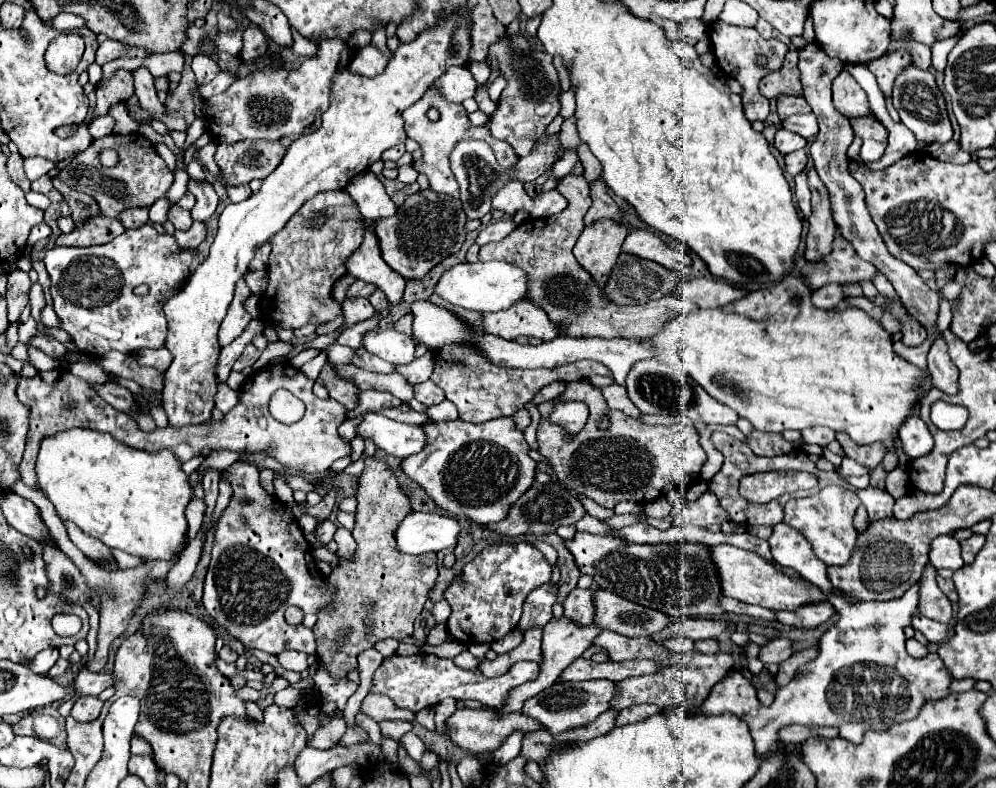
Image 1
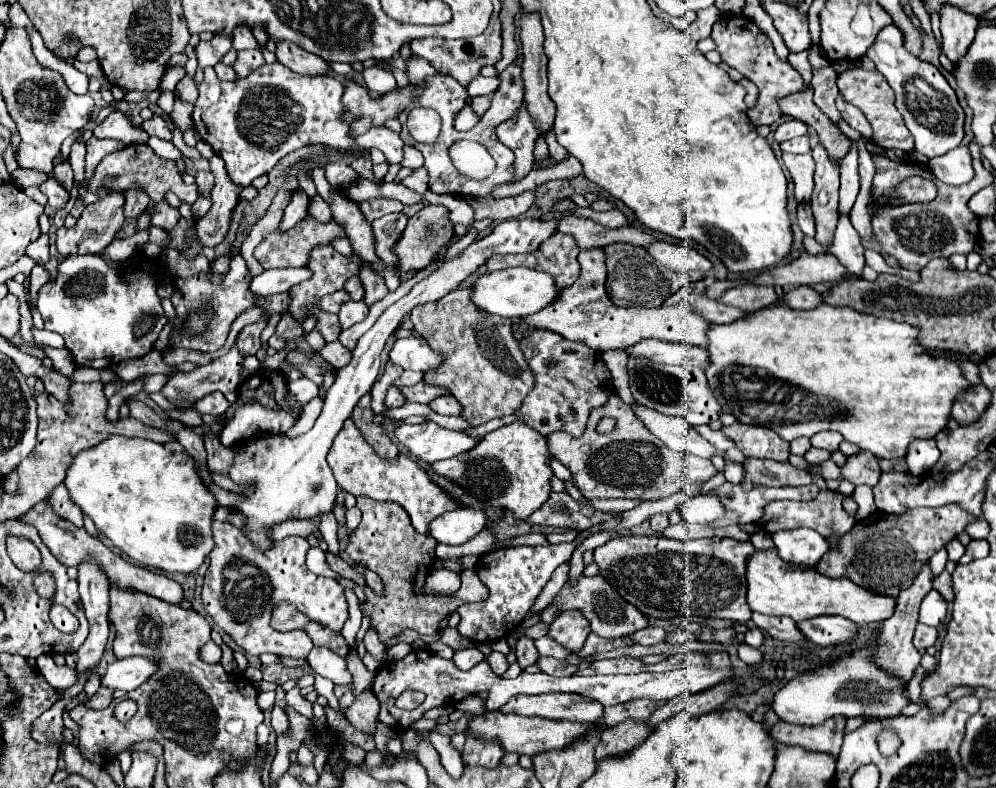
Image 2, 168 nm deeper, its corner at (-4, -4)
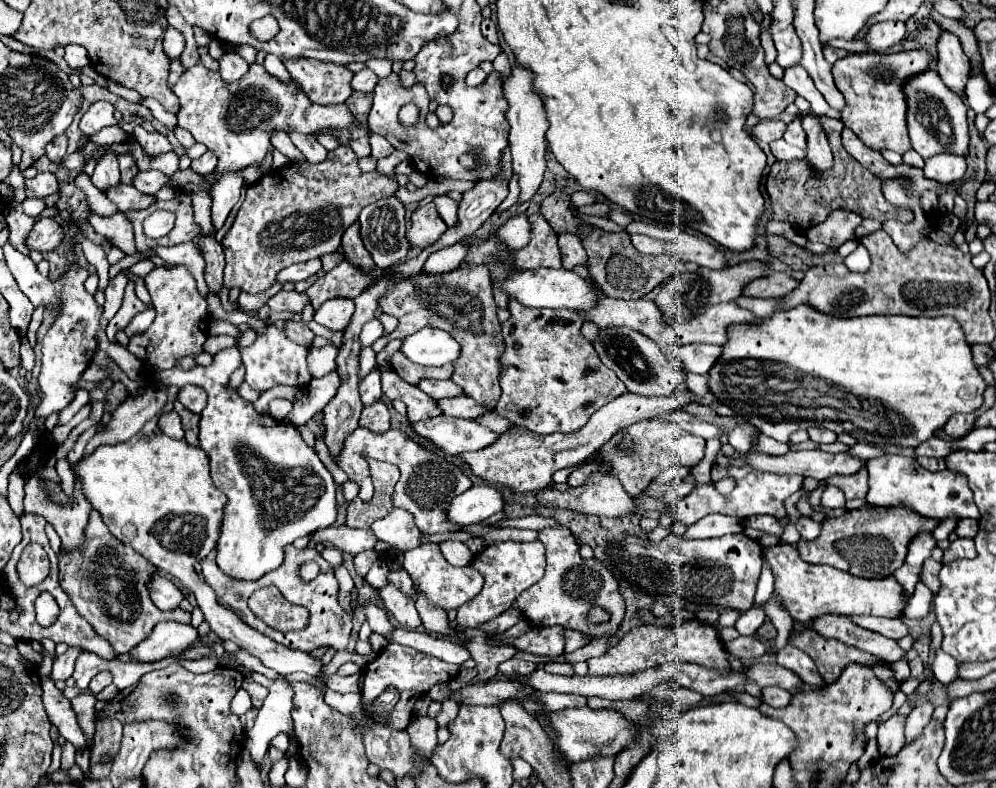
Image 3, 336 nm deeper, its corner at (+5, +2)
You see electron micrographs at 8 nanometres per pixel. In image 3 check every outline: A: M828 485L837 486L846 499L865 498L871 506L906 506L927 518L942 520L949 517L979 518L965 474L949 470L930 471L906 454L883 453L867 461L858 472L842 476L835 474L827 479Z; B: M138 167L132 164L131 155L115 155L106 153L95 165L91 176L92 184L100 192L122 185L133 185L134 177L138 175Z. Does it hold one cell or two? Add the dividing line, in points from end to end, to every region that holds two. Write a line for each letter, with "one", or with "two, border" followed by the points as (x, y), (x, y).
A: two, border (865, 466), (868, 474), (868, 489), (864, 495), (865, 497)
B: two, border (117, 155), (119, 169), (121, 182)

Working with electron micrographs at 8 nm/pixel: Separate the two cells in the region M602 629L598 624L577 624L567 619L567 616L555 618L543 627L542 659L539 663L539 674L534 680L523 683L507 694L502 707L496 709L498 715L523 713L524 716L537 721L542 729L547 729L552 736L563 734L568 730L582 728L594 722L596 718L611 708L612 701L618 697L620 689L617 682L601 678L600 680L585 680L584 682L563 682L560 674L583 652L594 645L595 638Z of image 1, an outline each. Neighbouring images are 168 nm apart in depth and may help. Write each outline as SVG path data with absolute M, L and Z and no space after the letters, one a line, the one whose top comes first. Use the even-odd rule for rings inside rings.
M561 616L561 618L555 618L543 627L542 637L542 659L539 663L539 674L534 680L523 683L507 694L506 699L502 707L496 709L498 715L511 715L512 713L522 713L523 704L527 702L531 697L537 696L539 692L545 690L553 684L558 683L560 680L560 674L573 662L576 658L582 656L583 652L589 649L591 645L594 645L595 638L599 636L602 629L598 627L598 624L577 624L572 622L571 619L567 619L567 616Z
M605 678L585 680L584 682L559 680L558 683L527 700L523 704L522 713L541 724L542 729L547 729L552 736L557 736L594 722L602 712L612 707L612 701L618 697L619 691L617 682Z

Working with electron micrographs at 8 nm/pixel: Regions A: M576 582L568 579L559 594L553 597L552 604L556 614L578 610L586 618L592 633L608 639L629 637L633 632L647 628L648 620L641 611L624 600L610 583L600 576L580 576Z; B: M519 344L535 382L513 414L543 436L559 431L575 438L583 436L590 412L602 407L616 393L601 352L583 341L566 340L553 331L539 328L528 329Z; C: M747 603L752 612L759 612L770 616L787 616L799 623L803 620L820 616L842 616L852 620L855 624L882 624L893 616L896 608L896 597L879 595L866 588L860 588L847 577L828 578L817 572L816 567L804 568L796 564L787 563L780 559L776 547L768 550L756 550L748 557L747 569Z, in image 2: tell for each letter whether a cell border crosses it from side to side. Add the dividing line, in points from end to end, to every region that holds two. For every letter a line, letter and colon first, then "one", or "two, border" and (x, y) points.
A: one
B: one
C: one

